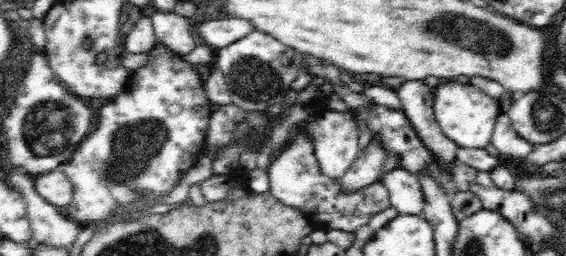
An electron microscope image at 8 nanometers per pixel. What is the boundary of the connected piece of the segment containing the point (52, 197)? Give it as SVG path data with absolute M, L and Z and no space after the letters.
M52 169L44 175L38 175L38 179L34 180L36 191L42 195L42 198L59 209L62 210L73 201L72 182L62 170Z

